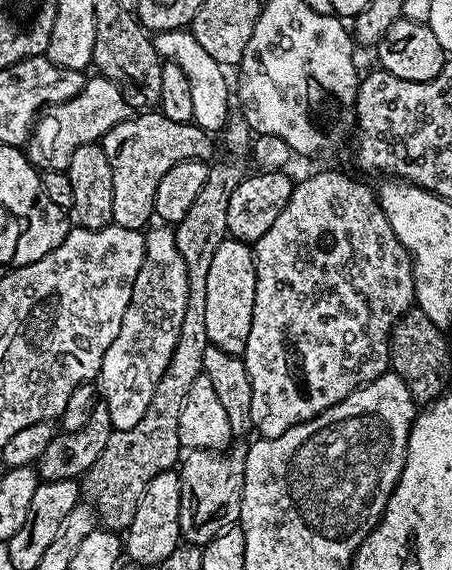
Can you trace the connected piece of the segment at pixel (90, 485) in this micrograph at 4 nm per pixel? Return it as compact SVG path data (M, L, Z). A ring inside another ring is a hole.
M232 113L228 116L218 139L218 154L208 168L206 185L202 185L198 197L194 197L194 205L190 205L186 217L175 224L178 253L182 253L182 261L186 261L190 285L180 340L170 357L168 371L158 381L146 413L142 413L142 421L138 421L134 429L113 430L110 441L106 441L106 449L102 449L102 457L98 457L82 477L83 494L87 502L96 508L99 522L107 530L120 533L127 529L130 521L134 521L138 501L142 501L150 480L158 473L173 470L181 458L178 421L182 418L182 405L186 405L186 396L190 394L194 381L204 374L204 358L210 346L206 337L206 273L210 273L210 261L218 245L229 238L226 209L230 206L234 189L238 189L241 179L247 179L250 174L253 138L254 132L244 115Z

